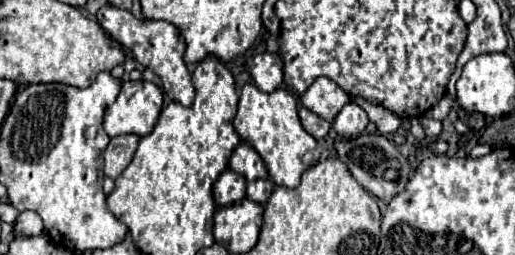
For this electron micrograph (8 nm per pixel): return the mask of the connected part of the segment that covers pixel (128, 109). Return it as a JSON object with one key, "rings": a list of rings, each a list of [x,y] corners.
{"rings":[[[141,80],[124,82],[115,103],[105,109],[103,129],[107,131],[109,137],[127,135],[127,133],[145,137],[145,135],[149,135],[153,131],[161,107],[163,107],[163,93],[161,93],[161,89],[157,85]]]}

